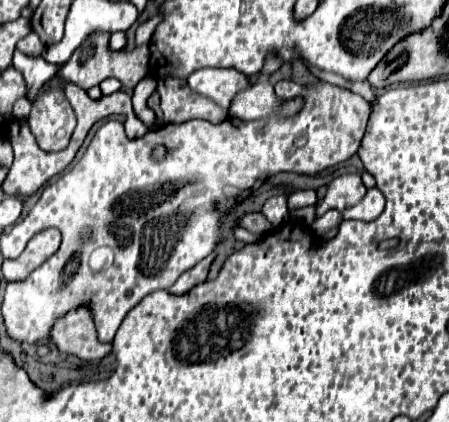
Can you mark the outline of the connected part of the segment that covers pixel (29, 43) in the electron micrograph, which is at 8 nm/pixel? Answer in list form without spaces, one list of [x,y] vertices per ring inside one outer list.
[[[30,32],[28,36],[24,36],[16,48],[18,48],[22,54],[32,56],[32,58],[34,58],[34,56],[40,56],[40,54],[42,54],[42,50],[44,50],[44,46],[42,46],[40,38],[38,38],[34,32]]]

